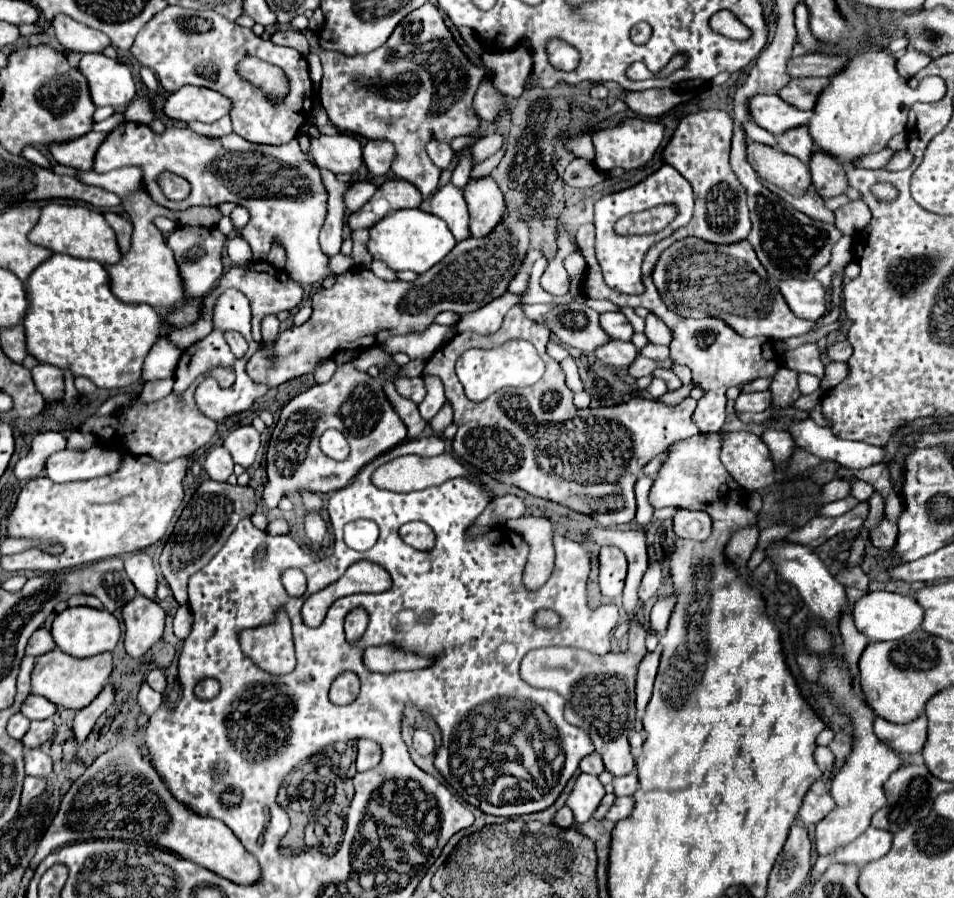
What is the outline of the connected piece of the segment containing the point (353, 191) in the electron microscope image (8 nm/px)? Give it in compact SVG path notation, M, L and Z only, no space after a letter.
M352 182L348 186L348 190L344 192L344 204L346 204L346 210L348 212L354 212L358 210L360 206L364 206L372 194L374 194L376 186L370 184L370 182Z

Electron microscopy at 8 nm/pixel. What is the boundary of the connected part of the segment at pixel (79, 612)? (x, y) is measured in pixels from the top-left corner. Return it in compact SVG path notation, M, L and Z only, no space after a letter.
M78 606L78 608L66 608L60 614L56 614L56 618L52 620L52 638L56 642L56 646L76 658L90 658L102 652L112 652L122 636L122 628L120 622L114 614L110 614L108 610L96 610L96 608L88 608L88 606Z

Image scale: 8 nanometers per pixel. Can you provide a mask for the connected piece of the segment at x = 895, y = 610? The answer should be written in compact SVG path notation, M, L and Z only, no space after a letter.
M870 592L864 598L860 598L854 606L854 622L856 628L866 634L872 642L874 640L898 640L908 634L912 634L916 628L920 628L924 620L924 610L914 598L892 594L892 592Z

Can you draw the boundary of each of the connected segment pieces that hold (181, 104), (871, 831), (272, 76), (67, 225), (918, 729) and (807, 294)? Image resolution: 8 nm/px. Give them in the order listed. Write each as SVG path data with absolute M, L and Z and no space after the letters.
M184 86L176 90L164 106L168 118L182 120L182 122L216 122L222 116L230 114L232 102L216 90L198 88L198 86Z
M870 826L852 844L838 848L834 854L834 860L842 862L842 864L864 866L864 864L888 854L890 846L892 846L892 834L888 830L878 830L878 828Z
M246 57L237 65L238 74L261 88L275 105L286 96L289 86L283 70L257 57Z
M56 202L46 204L42 208L40 220L32 228L28 240L32 244L44 246L58 254L98 260L100 264L116 264L122 258L118 242L116 242L116 234L108 226L104 214L98 210L90 210L86 206L64 206L64 204L56 204Z
M926 716L908 724L890 724L884 718L874 720L874 734L896 752L916 754L926 744Z
M786 280L780 290L798 318L818 320L826 314L826 288L818 280Z

